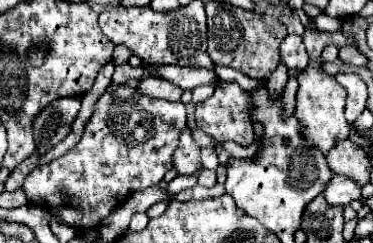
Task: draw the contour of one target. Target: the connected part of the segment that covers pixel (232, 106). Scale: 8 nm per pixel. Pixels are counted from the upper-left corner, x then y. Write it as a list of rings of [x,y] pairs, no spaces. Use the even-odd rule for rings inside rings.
[[[219,82],[215,94],[211,98],[207,98],[205,102],[197,104],[195,122],[197,122],[197,126],[205,134],[209,134],[211,138],[215,138],[217,142],[233,140],[239,146],[251,146],[255,142],[255,138],[253,138],[253,126],[251,126],[251,116],[249,116],[249,108],[251,106],[253,106],[251,94],[245,92],[239,84],[235,84],[235,82]]]

